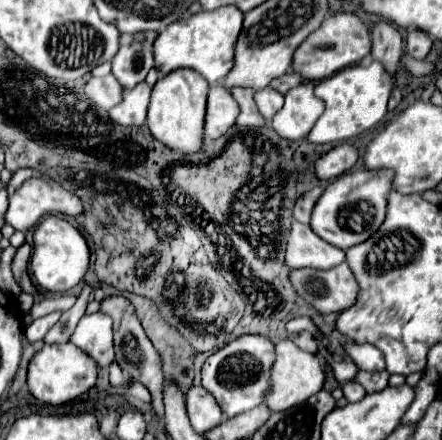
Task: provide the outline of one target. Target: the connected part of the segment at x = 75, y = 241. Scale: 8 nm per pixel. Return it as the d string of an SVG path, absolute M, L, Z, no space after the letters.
M47 216L35 228L31 272L43 290L65 292L77 286L83 280L85 272L89 270L89 258L91 258L91 250L85 236L63 216Z

